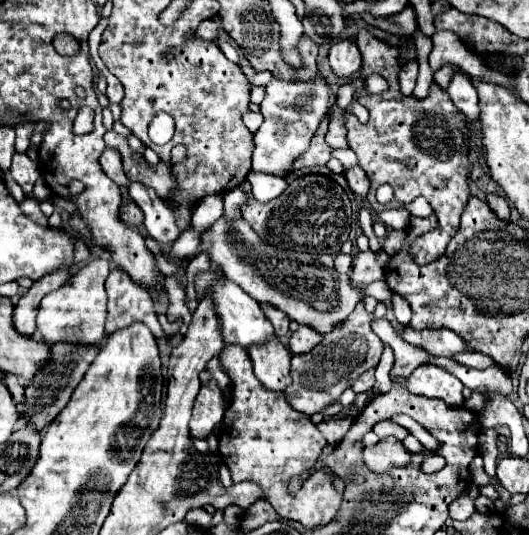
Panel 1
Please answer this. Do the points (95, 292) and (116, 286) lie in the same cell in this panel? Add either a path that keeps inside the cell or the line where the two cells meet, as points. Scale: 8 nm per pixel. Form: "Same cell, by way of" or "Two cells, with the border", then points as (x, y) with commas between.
Two cells, with the border (108, 334), (105, 329), (106, 320), (108, 317), (108, 295), (106, 290), (106, 280), (109, 276), (109, 273), (112, 271)

